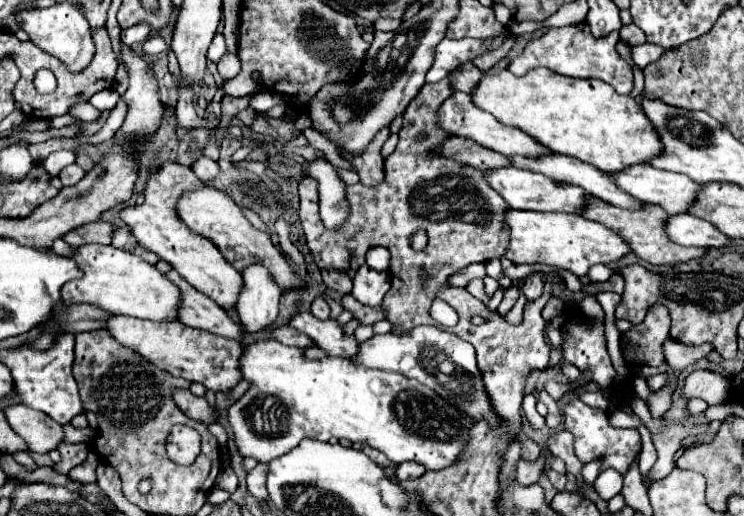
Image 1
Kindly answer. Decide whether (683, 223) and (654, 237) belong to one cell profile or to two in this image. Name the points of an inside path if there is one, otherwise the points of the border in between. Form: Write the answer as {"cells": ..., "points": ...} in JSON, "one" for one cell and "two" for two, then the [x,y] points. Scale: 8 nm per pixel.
{"cells":"two","points":[[668,215],[667,220],[664,220],[664,232],[666,232],[667,237],[673,243],[705,249]]}

